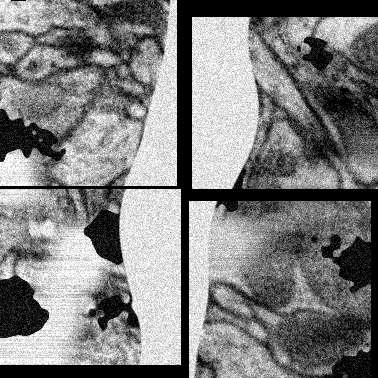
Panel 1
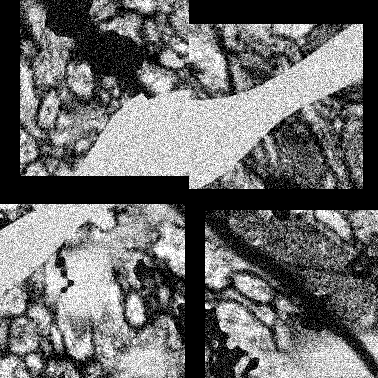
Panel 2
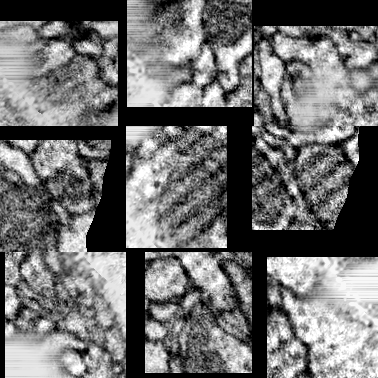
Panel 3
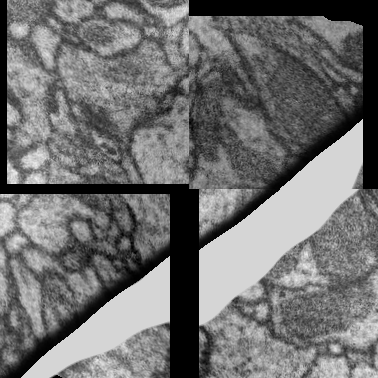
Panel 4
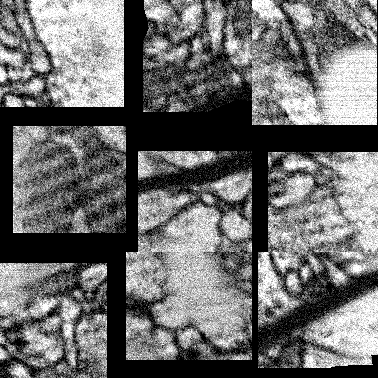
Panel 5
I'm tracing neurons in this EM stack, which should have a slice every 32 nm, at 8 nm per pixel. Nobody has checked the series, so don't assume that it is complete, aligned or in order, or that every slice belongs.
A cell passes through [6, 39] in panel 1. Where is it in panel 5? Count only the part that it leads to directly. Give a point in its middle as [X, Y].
[92, 277]

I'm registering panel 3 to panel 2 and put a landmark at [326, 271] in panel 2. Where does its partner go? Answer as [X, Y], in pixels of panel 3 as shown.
[10, 212]

